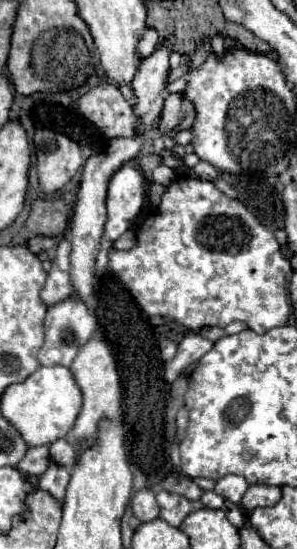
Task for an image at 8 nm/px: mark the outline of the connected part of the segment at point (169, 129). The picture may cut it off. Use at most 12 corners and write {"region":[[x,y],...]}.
{"region":[[167,94],[159,128],[175,136],[179,124],[181,94]]}

